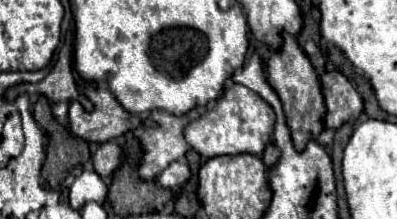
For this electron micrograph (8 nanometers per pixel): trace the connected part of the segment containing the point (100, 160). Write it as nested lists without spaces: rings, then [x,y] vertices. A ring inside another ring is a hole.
[[[107,141],[107,143],[103,143],[103,145],[97,147],[97,151],[95,151],[95,155],[91,157],[91,161],[93,161],[95,171],[97,171],[101,177],[111,175],[111,173],[121,165],[121,149],[119,149],[115,143]]]

